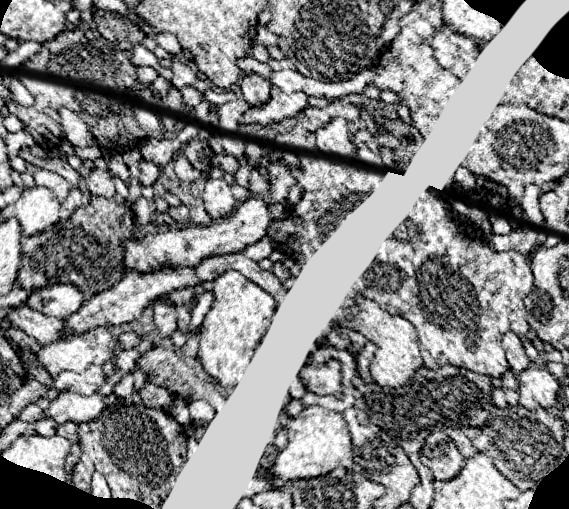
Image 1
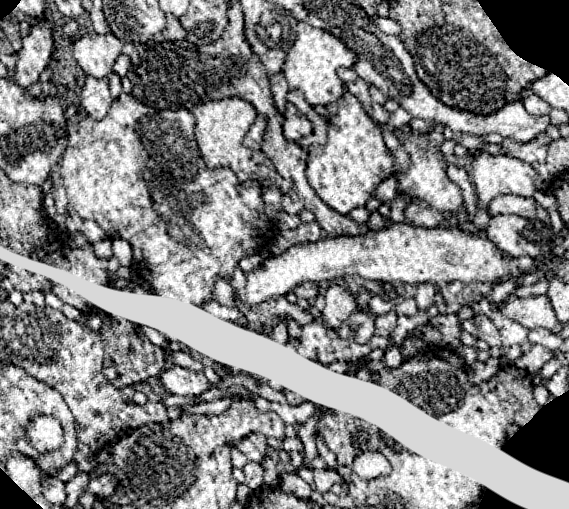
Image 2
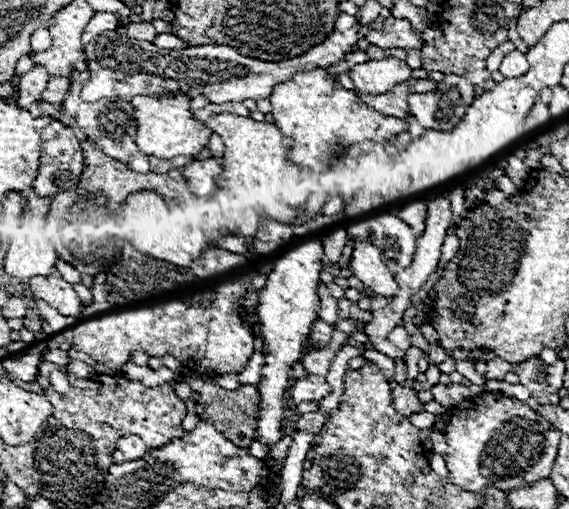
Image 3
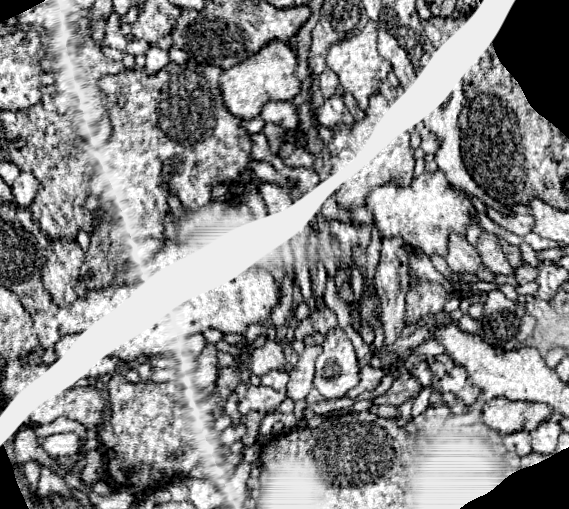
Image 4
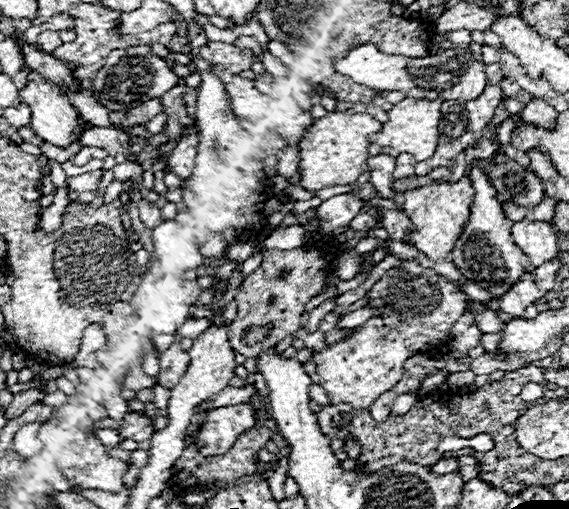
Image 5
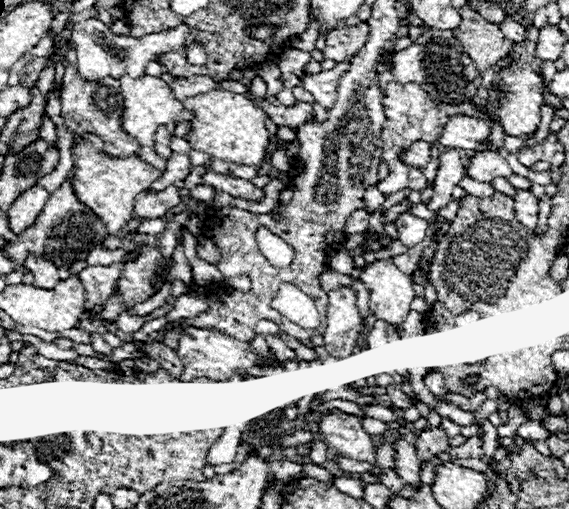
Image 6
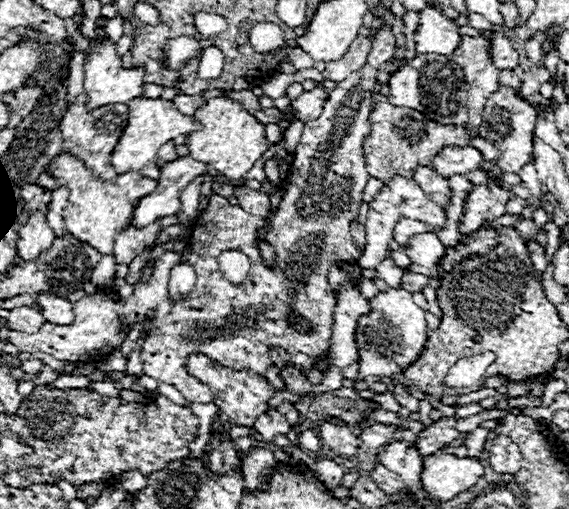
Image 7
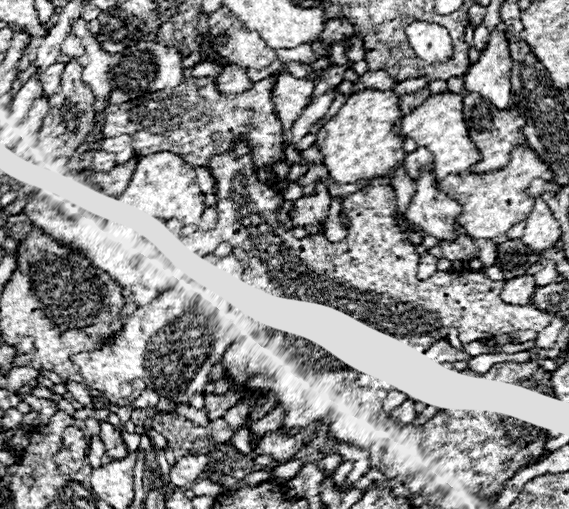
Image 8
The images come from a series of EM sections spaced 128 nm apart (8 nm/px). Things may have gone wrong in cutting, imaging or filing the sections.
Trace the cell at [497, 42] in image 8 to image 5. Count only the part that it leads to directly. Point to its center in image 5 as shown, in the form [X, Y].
[457, 74]

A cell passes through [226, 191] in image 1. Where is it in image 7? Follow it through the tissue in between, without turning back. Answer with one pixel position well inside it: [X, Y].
[397, 338]

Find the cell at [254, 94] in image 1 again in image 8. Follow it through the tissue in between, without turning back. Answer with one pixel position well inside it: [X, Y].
[112, 444]

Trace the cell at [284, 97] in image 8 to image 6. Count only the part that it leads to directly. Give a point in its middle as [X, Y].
[324, 87]

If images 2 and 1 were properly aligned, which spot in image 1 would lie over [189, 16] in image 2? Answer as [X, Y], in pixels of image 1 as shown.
[466, 457]

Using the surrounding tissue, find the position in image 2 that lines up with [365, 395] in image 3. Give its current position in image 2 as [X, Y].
[231, 428]

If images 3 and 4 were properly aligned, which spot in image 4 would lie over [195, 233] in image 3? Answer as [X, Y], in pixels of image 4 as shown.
[263, 117]

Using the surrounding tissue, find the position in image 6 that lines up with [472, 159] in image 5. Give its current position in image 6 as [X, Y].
[87, 132]

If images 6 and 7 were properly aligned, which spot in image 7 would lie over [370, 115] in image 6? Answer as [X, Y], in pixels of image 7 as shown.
[361, 133]

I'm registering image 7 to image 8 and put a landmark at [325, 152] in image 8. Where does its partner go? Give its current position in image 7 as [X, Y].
[252, 154]

